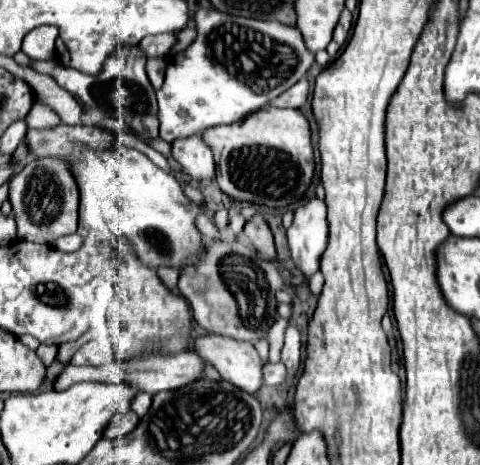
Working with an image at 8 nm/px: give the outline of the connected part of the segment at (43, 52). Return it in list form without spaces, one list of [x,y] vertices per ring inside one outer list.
[[[48,28],[48,34],[26,34],[22,42],[22,52],[32,60],[50,60],[54,54],[56,38],[58,28]]]

